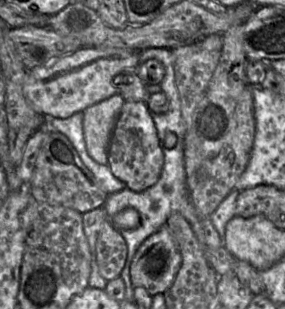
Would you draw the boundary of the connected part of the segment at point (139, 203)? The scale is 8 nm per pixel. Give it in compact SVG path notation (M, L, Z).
M147 48L139 51L139 61L144 63L149 59L158 60L165 68L165 76L161 82L162 93L168 100L168 111L163 114L152 113L151 118L157 130L160 146L164 156L164 164L157 182L150 188L142 192L134 192L125 187L123 190L107 196L104 204L107 217L112 220L113 217L125 208L132 207L136 209L141 218L140 225L134 230L120 229L115 225L120 234L126 241L128 254L125 264L132 262L134 255L142 244L150 235L158 231L163 225L167 224L167 220L173 213L181 214L189 223L193 233L195 234L201 248L205 247L203 227L195 208L190 201L188 188L186 184L185 160L184 160L184 142L186 136L186 122L181 114L181 102L175 85L174 75L174 56L171 49L167 48Z

